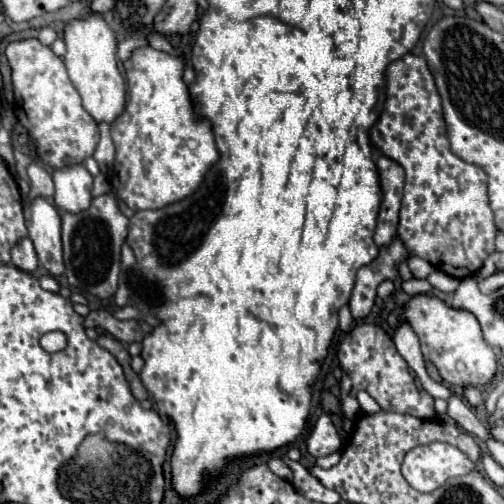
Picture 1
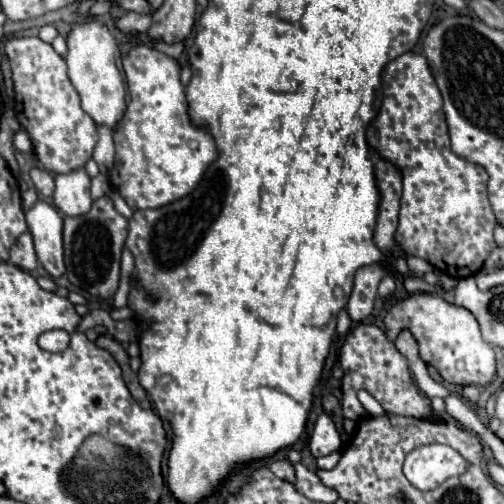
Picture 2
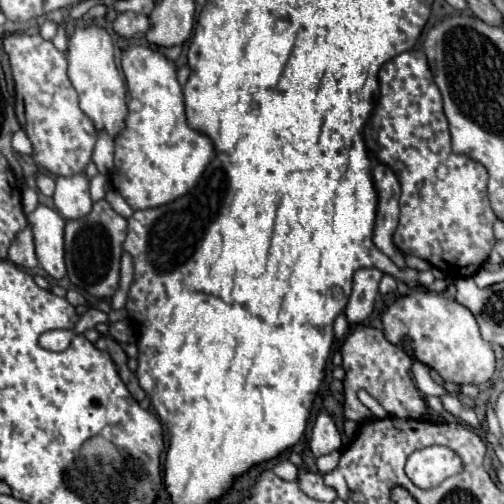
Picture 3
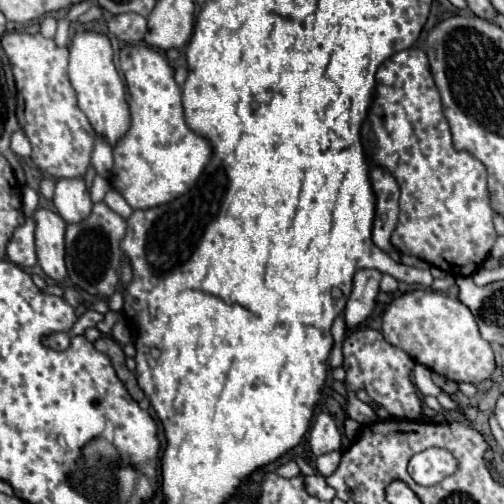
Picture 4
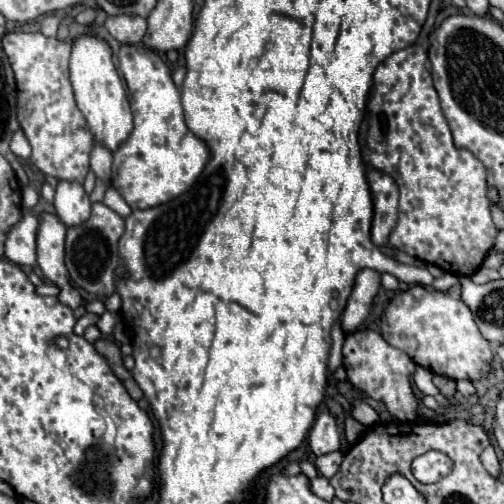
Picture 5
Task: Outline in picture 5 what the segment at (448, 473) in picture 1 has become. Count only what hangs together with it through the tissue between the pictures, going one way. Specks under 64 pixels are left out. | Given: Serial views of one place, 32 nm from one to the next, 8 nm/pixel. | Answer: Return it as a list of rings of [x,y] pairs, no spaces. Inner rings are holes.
[[[426,452],[424,456],[418,456],[412,462],[412,472],[414,472],[416,480],[420,480],[424,484],[440,480],[442,476],[446,476],[450,472],[450,468],[452,468],[452,462],[442,452]]]

